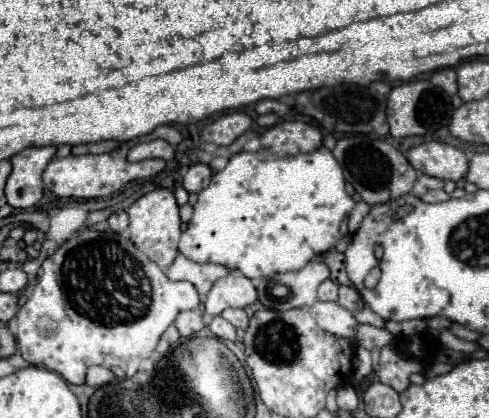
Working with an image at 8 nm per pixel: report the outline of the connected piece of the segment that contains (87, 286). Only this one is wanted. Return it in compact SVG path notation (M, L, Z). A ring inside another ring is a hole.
M82 230L70 236L58 250L44 260L38 284L20 304L16 314L16 340L22 358L28 364L54 370L70 384L82 384L88 366L128 368L130 360L146 360L154 352L162 332L182 310L198 308L200 298L190 282L172 282L166 272L140 252L126 236L112 230Z

